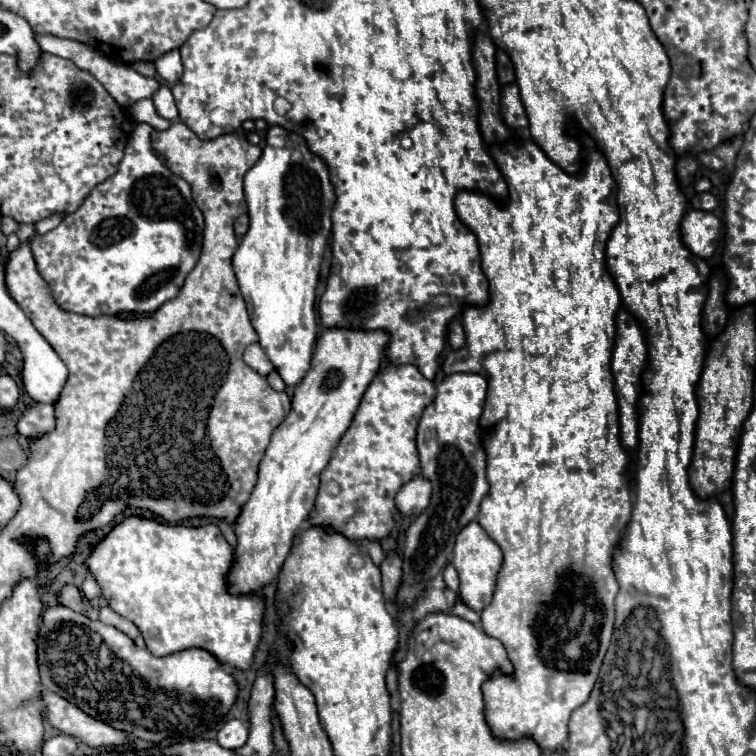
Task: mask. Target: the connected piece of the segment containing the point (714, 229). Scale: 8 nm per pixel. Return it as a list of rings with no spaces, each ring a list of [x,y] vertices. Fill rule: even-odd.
[[[688,210],[684,214],[680,232],[684,244],[690,248],[692,254],[710,258],[716,250],[716,240],[722,234],[722,220],[712,212]]]

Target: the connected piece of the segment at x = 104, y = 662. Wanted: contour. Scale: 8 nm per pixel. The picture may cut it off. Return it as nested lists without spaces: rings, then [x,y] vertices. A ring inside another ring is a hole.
[[[64,606],[48,608],[42,614],[42,626],[40,626],[40,638],[38,638],[38,666],[40,666],[40,676],[42,676],[44,688],[48,688],[50,692],[66,698],[68,702],[78,706],[88,716],[92,716],[96,720],[102,720],[102,722],[106,722],[106,724],[110,724],[110,726],[114,726],[118,730],[124,730],[124,732],[132,734],[134,738],[142,738],[142,740],[148,740],[148,742],[162,742],[164,738],[190,738],[190,740],[200,738],[202,734],[206,734],[212,728],[216,728],[224,720],[224,716],[228,714],[228,710],[232,708],[232,704],[236,702],[236,696],[238,696],[238,684],[236,684],[234,676],[230,672],[226,672],[224,666],[216,660],[216,656],[212,656],[208,650],[186,648],[184,652],[174,652],[172,656],[158,658],[158,656],[152,656],[146,648],[138,648],[132,638],[128,638],[124,632],[116,630],[114,626],[102,624],[100,620],[92,622],[88,616],[76,614],[70,608],[64,608]]]

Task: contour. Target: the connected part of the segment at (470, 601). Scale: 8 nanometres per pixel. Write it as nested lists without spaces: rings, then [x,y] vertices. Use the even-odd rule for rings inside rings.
[[[472,520],[468,526],[460,530],[456,536],[456,546],[454,546],[454,558],[452,566],[458,570],[460,576],[460,598],[476,612],[486,608],[492,600],[492,592],[496,588],[496,572],[500,572],[502,564],[502,552],[496,542],[488,538],[488,534],[480,528],[476,520]]]

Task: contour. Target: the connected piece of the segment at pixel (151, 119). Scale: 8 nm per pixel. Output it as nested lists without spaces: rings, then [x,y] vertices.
[[[138,100],[134,106],[132,106],[132,116],[134,116],[134,120],[136,122],[146,122],[146,124],[150,124],[152,128],[156,128],[156,130],[166,130],[172,122],[170,120],[164,120],[158,112],[156,112],[156,108],[154,108],[154,104],[152,104],[152,100]]]

